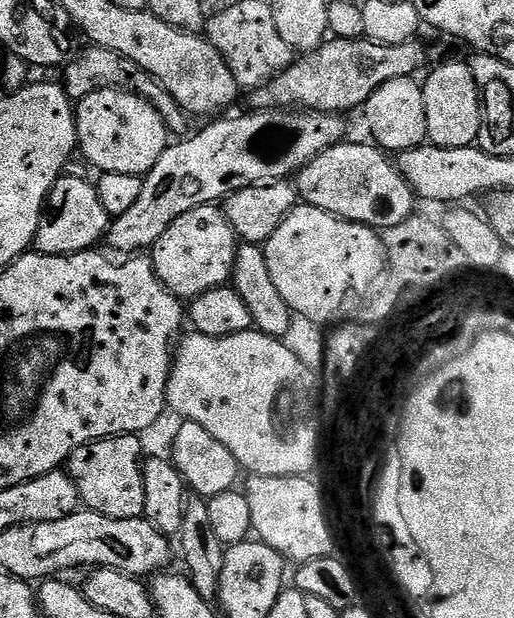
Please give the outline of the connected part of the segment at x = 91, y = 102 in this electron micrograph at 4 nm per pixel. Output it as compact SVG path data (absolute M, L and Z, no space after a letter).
M98 90L78 99L75 127L79 137L78 153L83 153L88 164L96 166L96 171L105 174L125 172L145 176L157 160L161 160L169 145L169 131L161 112L157 112L151 102L128 90Z

